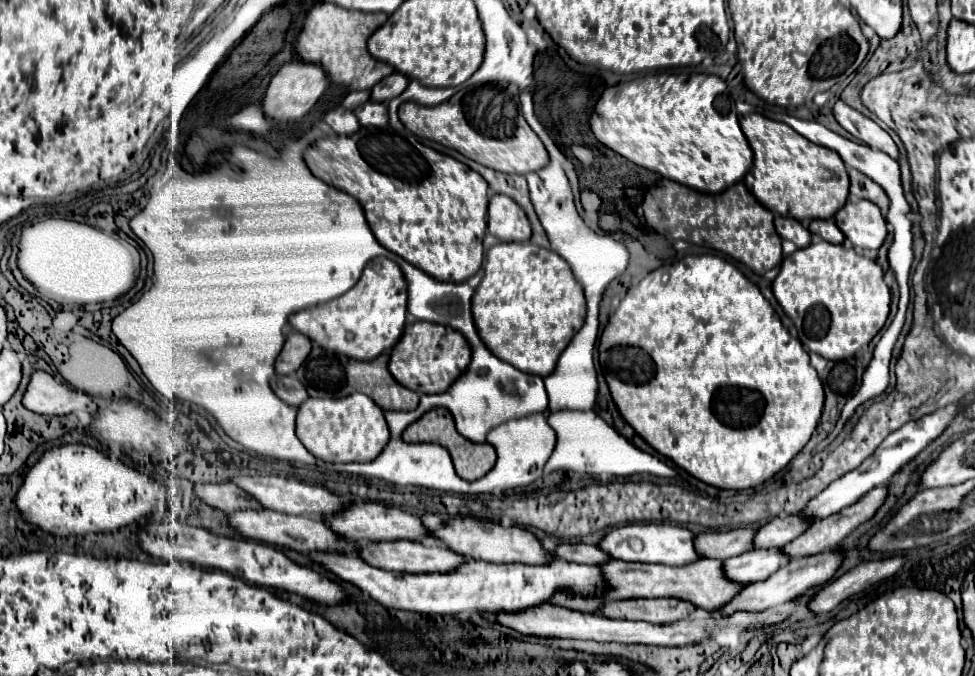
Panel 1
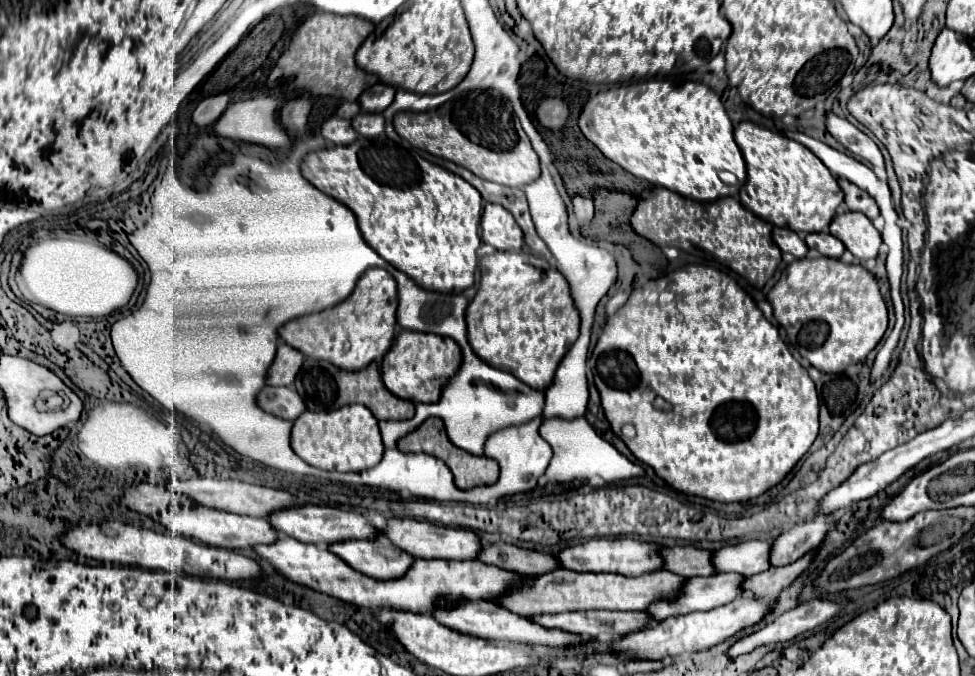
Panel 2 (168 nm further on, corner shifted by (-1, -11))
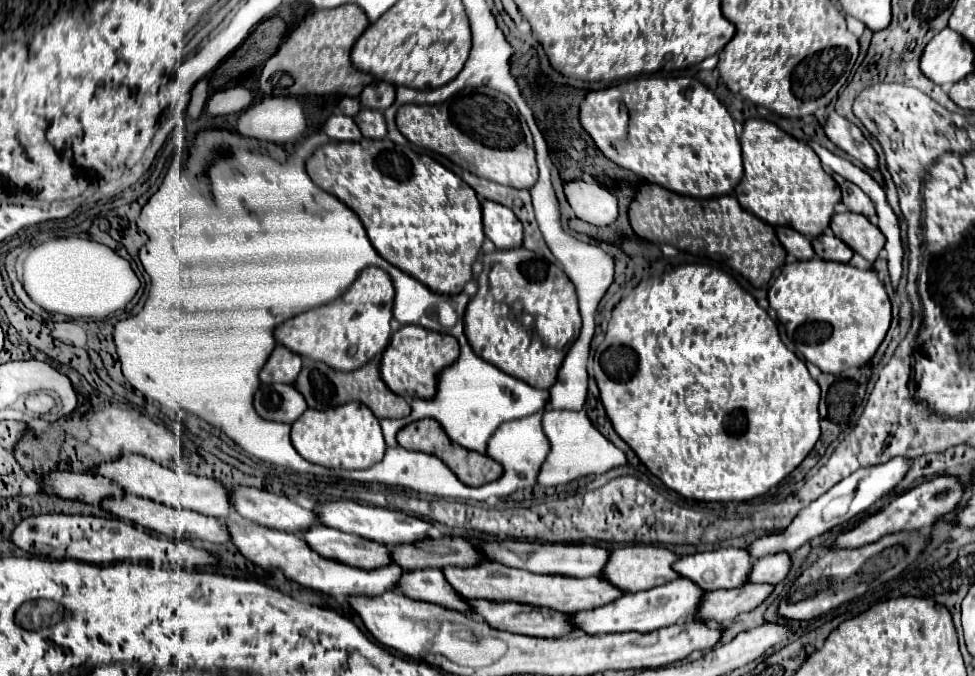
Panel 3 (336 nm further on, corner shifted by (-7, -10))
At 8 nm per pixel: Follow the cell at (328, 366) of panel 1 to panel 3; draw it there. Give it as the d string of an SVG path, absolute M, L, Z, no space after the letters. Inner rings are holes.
M305 359L303 369L293 385L305 397L305 401L311 409L329 409L329 407L345 405L349 401L359 401L359 403L367 405L377 419L385 419L385 417L399 419L399 417L407 417L411 413L409 403L403 397L389 391L387 385L383 383L383 379L379 377L379 359L371 359L365 367L351 371L351 373L335 371L325 363Z

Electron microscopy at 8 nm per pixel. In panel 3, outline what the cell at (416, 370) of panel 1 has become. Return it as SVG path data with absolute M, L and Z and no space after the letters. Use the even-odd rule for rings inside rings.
M403 325L399 327L383 351L381 359L381 379L387 383L391 391L405 399L431 399L437 391L437 375L453 365L459 357L459 343L451 335L443 335L437 331L429 331L419 325Z

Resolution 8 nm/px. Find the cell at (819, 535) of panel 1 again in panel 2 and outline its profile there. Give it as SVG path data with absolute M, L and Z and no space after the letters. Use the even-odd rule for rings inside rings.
M809 550L807 556L801 556L793 564L787 564L781 568L769 568L765 572L759 572L757 576L747 578L743 584L745 592L751 592L753 596L763 596L767 600L775 598L783 588L791 586L791 582L809 568L809 564L815 560L815 554L817 550Z

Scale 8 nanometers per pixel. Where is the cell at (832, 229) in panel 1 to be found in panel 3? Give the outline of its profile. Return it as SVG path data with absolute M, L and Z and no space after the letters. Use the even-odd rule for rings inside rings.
M827 233L827 235L819 235L811 241L815 253L821 257L821 259L827 259L827 261L839 261L839 263L849 263L849 259L853 257L853 251L841 241L837 239L835 235Z

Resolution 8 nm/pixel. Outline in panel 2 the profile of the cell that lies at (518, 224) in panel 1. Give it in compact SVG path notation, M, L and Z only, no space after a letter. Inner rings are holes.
M485 204L481 218L481 238L495 250L521 250L523 232L499 204Z

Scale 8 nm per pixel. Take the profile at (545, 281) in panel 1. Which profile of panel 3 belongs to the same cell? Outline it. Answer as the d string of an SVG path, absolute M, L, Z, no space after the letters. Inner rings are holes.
M527 249L485 253L477 293L471 297L463 321L475 355L531 387L545 389L555 383L557 371L581 329L577 295L569 277Z

